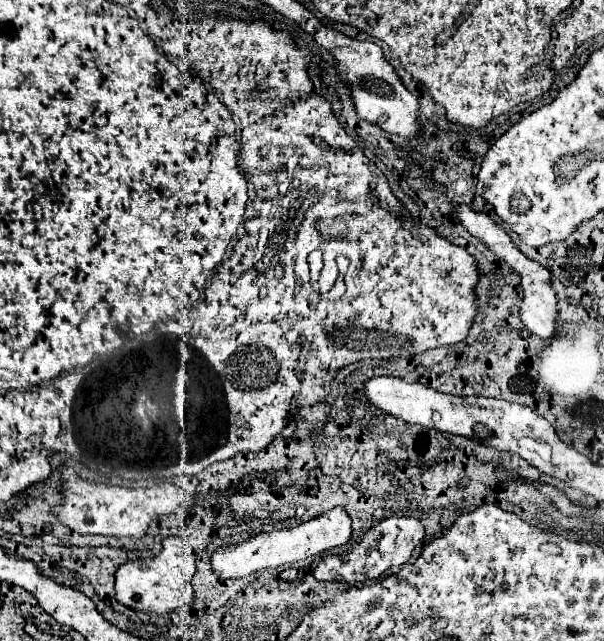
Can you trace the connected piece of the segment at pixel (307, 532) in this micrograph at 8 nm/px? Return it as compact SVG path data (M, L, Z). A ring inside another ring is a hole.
M335 507L315 519L303 521L295 527L287 527L287 529L273 529L267 533L259 533L249 537L247 541L241 541L239 545L225 545L219 547L217 551L213 551L209 565L213 569L213 573L219 579L243 579L259 569L269 569L269 567L279 567L279 565L287 565L293 561L303 561L311 555L335 549L335 547L343 547L347 545L351 539L351 517L347 515L347 511L343 507Z

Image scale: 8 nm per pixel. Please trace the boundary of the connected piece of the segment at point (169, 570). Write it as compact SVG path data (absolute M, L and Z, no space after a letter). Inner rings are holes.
M165 537L161 551L151 559L131 559L123 563L115 573L115 595L117 601L149 613L169 613L185 609L193 601L191 577L195 573L195 555L189 543L181 537Z

